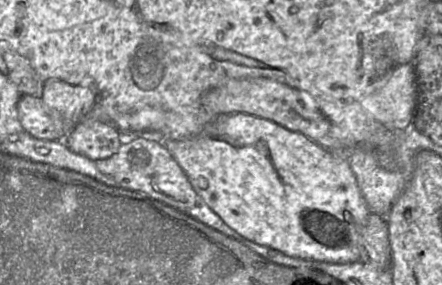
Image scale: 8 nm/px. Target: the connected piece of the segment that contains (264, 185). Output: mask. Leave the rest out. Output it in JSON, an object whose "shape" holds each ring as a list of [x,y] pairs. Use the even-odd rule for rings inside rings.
{"shape":[[[241,112],[220,115],[195,136],[180,140],[163,140],[162,142],[183,169],[196,193],[227,226],[244,239],[278,250],[287,256],[304,260],[328,263],[350,263],[360,260],[359,238],[371,211],[361,193],[351,165],[345,157],[338,157],[300,132],[291,131],[270,120]]]}

